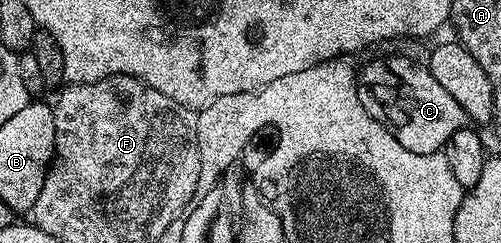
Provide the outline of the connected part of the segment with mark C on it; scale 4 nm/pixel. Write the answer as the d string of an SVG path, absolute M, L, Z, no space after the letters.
M386 56L383 60L368 61L358 72L358 93L360 106L364 106L370 116L377 116L378 121L394 135L394 140L405 148L413 149L414 144L445 146L456 130L468 124L464 110L460 110L458 103L448 95L448 90L444 90L444 86L432 78L429 67L425 63L417 64L406 56Z

